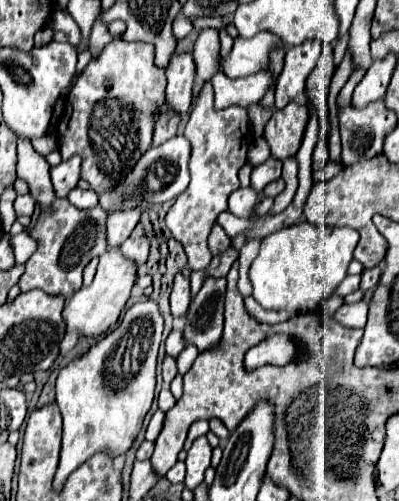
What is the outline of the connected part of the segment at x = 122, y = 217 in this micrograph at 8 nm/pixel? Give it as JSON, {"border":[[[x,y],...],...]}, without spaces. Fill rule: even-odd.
{"border":[[[125,209],[123,213],[111,213],[107,217],[107,243],[109,247],[121,247],[139,223],[143,209]]]}

